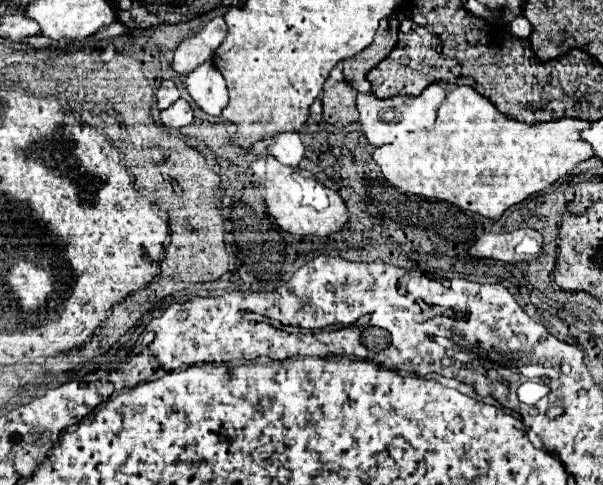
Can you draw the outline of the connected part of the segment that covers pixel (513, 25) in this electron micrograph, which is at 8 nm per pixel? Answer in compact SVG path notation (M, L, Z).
M516 16L510 24L508 24L508 34L516 36L516 38L528 38L530 36L530 22L524 16Z

